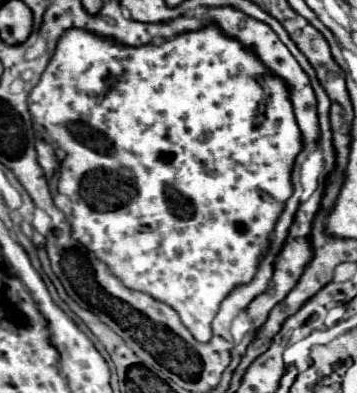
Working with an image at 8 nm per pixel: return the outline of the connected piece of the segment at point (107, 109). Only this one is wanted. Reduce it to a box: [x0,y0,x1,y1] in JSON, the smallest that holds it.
[27,22,303,342]

